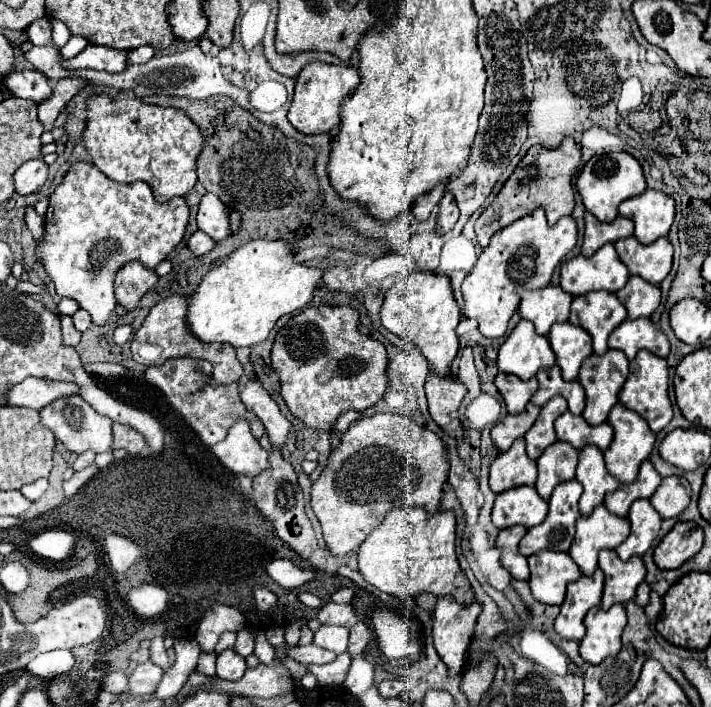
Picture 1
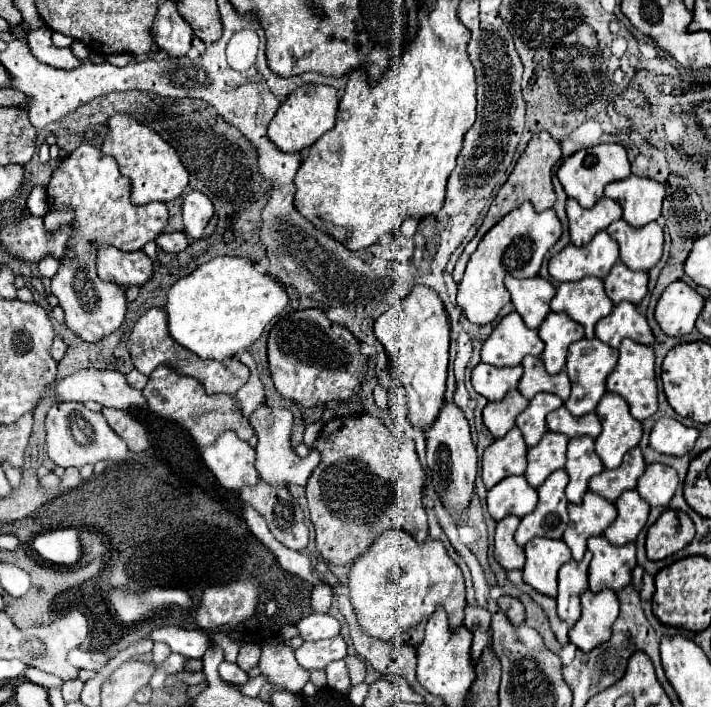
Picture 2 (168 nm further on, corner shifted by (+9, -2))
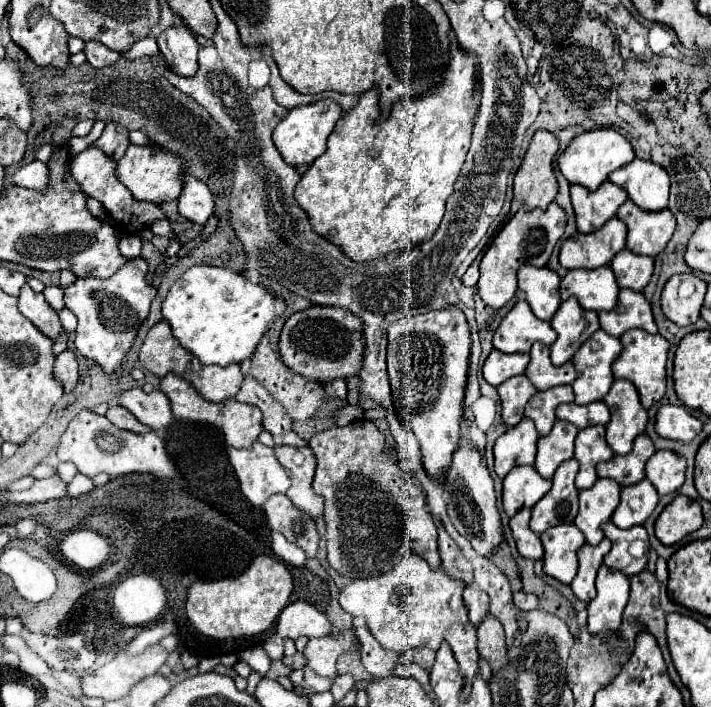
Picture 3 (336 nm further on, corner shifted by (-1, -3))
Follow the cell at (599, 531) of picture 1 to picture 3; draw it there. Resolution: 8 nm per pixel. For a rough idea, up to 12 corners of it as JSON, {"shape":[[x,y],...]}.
{"shape":[[597,480],[579,492],[575,524],[589,544],[619,504],[619,484]]}

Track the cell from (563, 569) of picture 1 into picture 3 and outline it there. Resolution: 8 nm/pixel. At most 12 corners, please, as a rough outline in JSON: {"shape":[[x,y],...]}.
{"shape":[[575,524],[541,534],[545,574],[571,584],[577,550],[585,544]]}

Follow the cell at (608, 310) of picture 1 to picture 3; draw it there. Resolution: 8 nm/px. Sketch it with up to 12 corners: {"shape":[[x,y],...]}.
{"shape":[[611,268],[567,272],[561,300],[583,308],[615,308],[619,286]]}

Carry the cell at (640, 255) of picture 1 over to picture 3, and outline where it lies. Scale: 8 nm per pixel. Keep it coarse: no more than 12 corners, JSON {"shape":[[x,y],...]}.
{"shape":[[627,200],[617,216],[627,224],[627,248],[663,252],[675,216],[643,212]]}

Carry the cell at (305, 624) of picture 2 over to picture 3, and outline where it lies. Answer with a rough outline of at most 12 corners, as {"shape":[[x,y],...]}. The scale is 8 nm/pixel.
{"shape":[[307,602],[281,612],[263,648],[279,660],[285,640],[331,634],[323,612]]}

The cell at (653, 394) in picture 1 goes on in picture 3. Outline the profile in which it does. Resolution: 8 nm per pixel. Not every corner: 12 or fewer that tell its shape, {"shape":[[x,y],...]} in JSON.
{"shape":[[631,330],[613,376],[631,380],[649,408],[665,394],[669,342]]}

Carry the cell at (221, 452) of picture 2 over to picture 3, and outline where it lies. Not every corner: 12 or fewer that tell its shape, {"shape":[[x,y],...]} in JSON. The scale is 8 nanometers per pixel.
{"shape":[[229,448],[241,492],[253,506],[287,492],[273,448]]}

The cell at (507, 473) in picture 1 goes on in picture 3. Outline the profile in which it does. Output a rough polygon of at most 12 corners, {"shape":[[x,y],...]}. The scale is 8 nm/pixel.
{"shape":[[531,418],[493,446],[497,476],[533,464],[539,434]]}

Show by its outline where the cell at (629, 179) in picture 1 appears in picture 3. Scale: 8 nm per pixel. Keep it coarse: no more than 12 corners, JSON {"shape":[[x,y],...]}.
{"shape":[[619,132],[575,136],[557,158],[571,184],[595,190],[635,158]]}

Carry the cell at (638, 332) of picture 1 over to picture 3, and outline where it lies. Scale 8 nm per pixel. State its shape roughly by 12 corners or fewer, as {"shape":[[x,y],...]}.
{"shape":[[619,290],[599,322],[617,338],[631,328],[657,332],[643,292]]}

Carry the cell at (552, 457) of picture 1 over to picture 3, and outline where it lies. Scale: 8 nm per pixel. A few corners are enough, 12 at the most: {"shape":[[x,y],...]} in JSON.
{"shape":[[557,420],[539,438],[535,468],[551,478],[561,462],[573,458],[579,430]]}

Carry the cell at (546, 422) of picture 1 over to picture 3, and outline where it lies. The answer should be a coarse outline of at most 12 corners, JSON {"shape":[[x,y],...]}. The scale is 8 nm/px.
{"shape":[[571,386],[535,392],[525,416],[545,436],[555,424],[555,410],[573,402]]}

